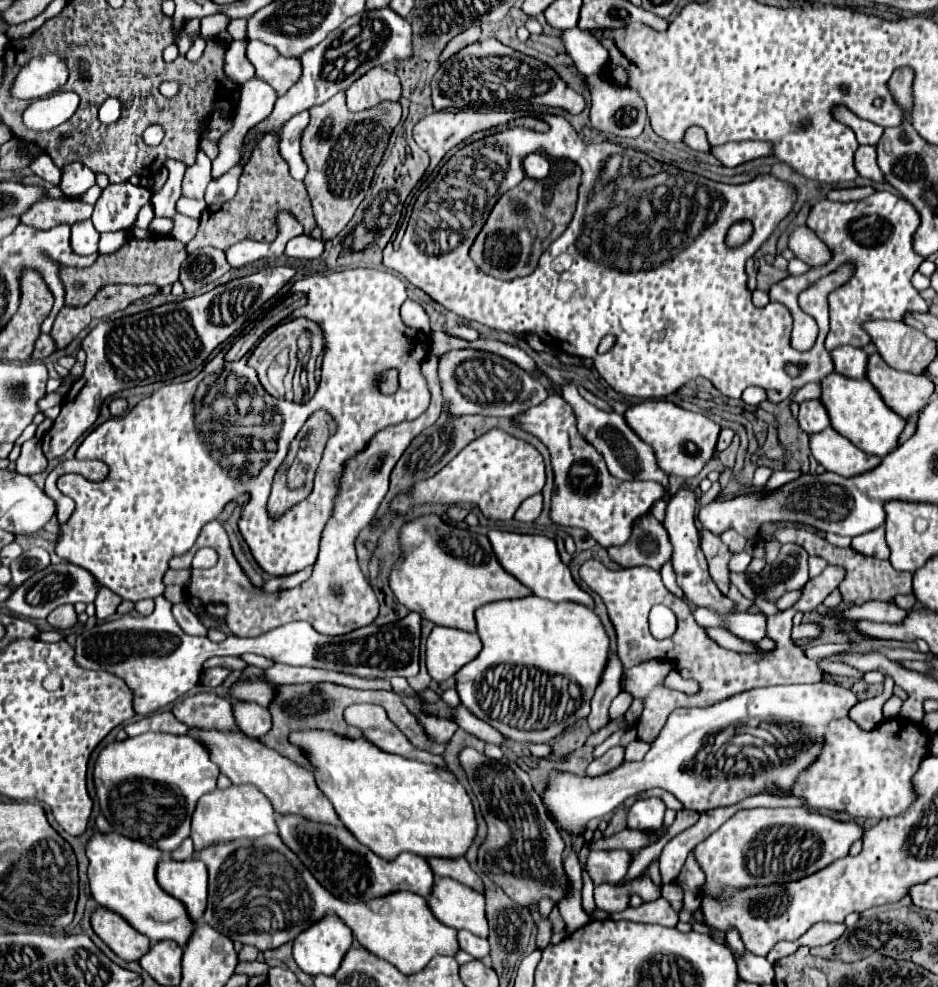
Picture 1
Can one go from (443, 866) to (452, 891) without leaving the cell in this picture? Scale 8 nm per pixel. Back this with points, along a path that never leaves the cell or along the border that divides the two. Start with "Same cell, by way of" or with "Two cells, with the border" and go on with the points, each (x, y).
Two cells, with the border (435, 877), (453, 878), (455, 881), (461, 882), (463, 885), (469, 886), (471, 889), (483, 893)

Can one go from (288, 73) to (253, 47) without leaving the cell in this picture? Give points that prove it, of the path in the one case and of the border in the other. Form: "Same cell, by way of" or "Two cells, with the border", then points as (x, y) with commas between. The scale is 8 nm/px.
Same cell, by way of (283, 76)

